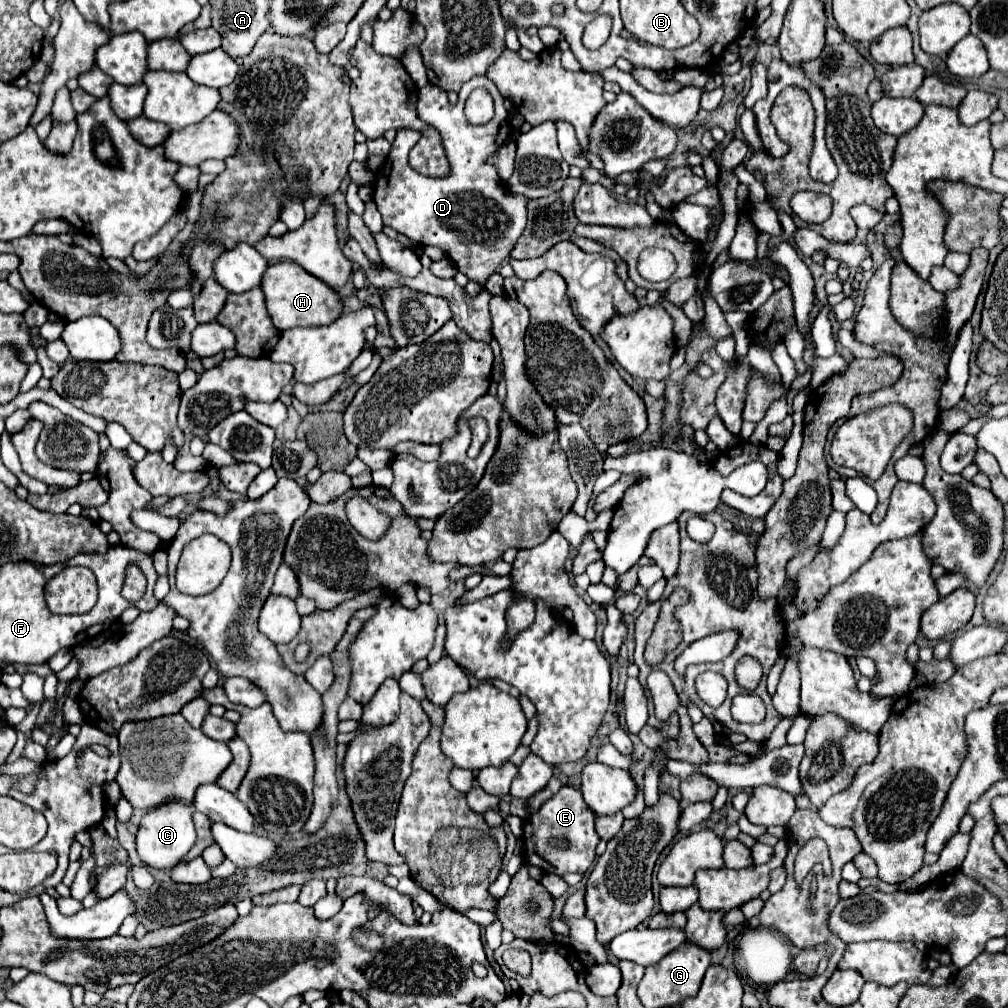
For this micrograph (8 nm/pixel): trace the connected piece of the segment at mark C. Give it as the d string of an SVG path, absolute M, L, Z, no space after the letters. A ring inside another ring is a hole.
M167 800L165 804L151 808L137 832L137 852L139 858L159 870L171 870L181 862L181 858L191 850L195 842L195 826L193 826L193 808L189 804L183 804L181 800Z

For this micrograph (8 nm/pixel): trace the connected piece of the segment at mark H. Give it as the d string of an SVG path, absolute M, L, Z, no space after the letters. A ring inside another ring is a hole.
M289 260L267 266L265 276L261 280L261 290L265 292L267 312L279 330L295 326L325 326L337 320L341 314L339 294Z

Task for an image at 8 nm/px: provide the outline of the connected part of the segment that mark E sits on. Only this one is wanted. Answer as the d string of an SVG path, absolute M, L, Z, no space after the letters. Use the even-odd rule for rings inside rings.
M563 786L553 798L549 798L533 816L529 816L523 824L523 842L525 842L525 860L547 874L567 874L567 872L587 872L597 854L595 848L599 844L599 834L593 828L595 812L585 804L579 788ZM553 838L567 838L567 848L553 848Z

